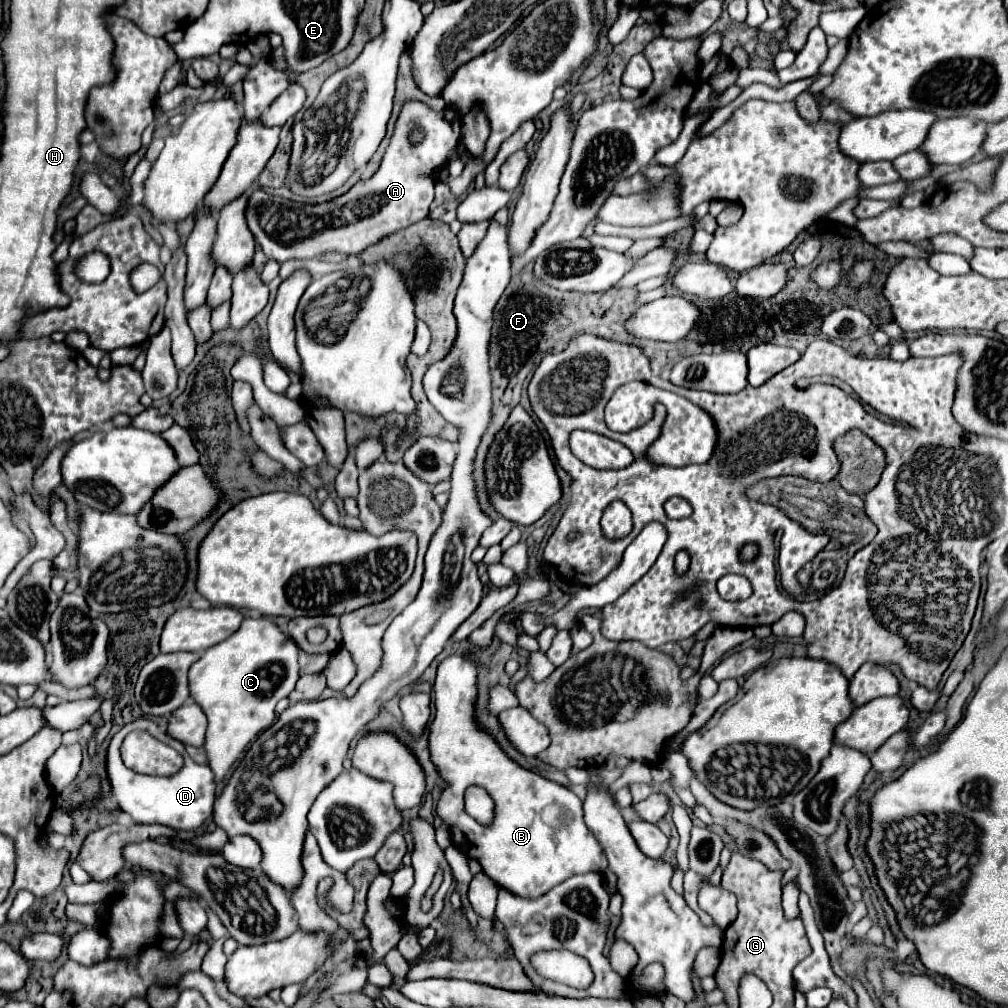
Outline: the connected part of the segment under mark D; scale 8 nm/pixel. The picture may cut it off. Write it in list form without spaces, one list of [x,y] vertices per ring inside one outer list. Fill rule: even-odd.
[[[137,718],[135,722],[129,722],[127,726],[123,726],[111,740],[109,750],[107,750],[107,772],[109,772],[109,780],[113,786],[113,796],[117,800],[117,804],[121,806],[123,812],[127,812],[137,824],[163,824],[169,828],[175,828],[177,832],[181,830],[197,830],[211,814],[213,814],[213,802],[215,802],[215,782],[213,782],[213,772],[209,766],[199,766],[195,764],[185,746],[167,736],[167,732],[163,732],[153,720],[147,718]],[[133,730],[145,730],[151,736],[155,736],[157,740],[165,742],[167,746],[175,748],[183,758],[185,764],[183,768],[173,774],[173,776],[147,776],[147,774],[135,774],[133,770],[127,770],[127,766],[121,760],[119,748],[125,740],[125,736]]]

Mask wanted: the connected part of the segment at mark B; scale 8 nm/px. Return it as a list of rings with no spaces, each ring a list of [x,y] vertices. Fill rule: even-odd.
[[[449,656],[445,658],[437,668],[437,678],[433,684],[435,694],[435,720],[431,722],[431,734],[429,734],[429,750],[431,760],[437,764],[441,776],[449,782],[449,786],[443,790],[441,800],[437,804],[437,814],[449,824],[451,836],[457,848],[463,850],[469,858],[479,860],[483,866],[483,872],[491,878],[499,887],[507,889],[521,898],[539,898],[545,892],[549,892],[553,886],[561,884],[563,880],[571,878],[573,874],[585,874],[585,872],[605,872],[607,858],[601,848],[601,844],[595,840],[595,836],[589,832],[589,828],[583,822],[583,808],[581,800],[565,786],[555,784],[551,780],[545,780],[513,760],[509,760],[497,742],[493,742],[485,732],[475,730],[473,720],[473,702],[477,696],[477,668],[463,656]],[[467,756],[467,764],[459,764]],[[467,786],[483,786],[491,798],[495,800],[495,820],[489,828],[477,824],[471,816],[467,816],[463,810],[463,794]]]

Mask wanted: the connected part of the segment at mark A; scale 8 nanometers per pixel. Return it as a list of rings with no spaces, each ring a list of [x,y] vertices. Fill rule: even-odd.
[[[409,100],[403,104],[395,122],[395,130],[385,152],[385,158],[375,176],[359,186],[353,186],[347,194],[325,204],[299,204],[279,196],[271,196],[261,188],[253,188],[245,208],[245,220],[255,236],[255,242],[263,248],[267,258],[277,262],[285,260],[309,260],[317,254],[339,250],[345,254],[357,254],[375,244],[383,236],[407,228],[429,214],[433,202],[435,180],[429,172],[441,170],[449,162],[449,152],[459,144],[461,116],[453,108],[435,112],[423,102]],[[409,124],[419,124],[427,136],[423,144],[411,146],[407,136]]]

